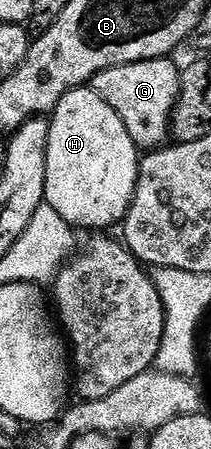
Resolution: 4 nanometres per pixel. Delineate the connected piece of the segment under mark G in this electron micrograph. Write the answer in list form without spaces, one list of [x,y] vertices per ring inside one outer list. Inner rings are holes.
[[[169,58],[131,62],[103,70],[91,81],[93,92],[123,118],[138,149],[156,150],[170,143],[173,111],[181,93],[181,68],[173,62]]]

